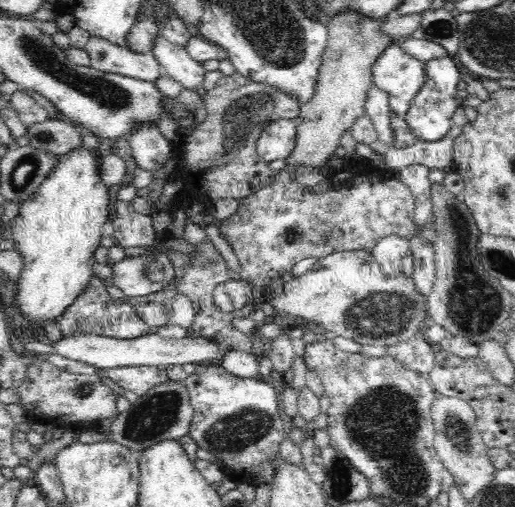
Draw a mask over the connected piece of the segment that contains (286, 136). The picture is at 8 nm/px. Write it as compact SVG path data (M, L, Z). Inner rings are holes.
M287 119L271 122L257 138L257 154L265 160L271 161L287 159L296 147L297 120Z

